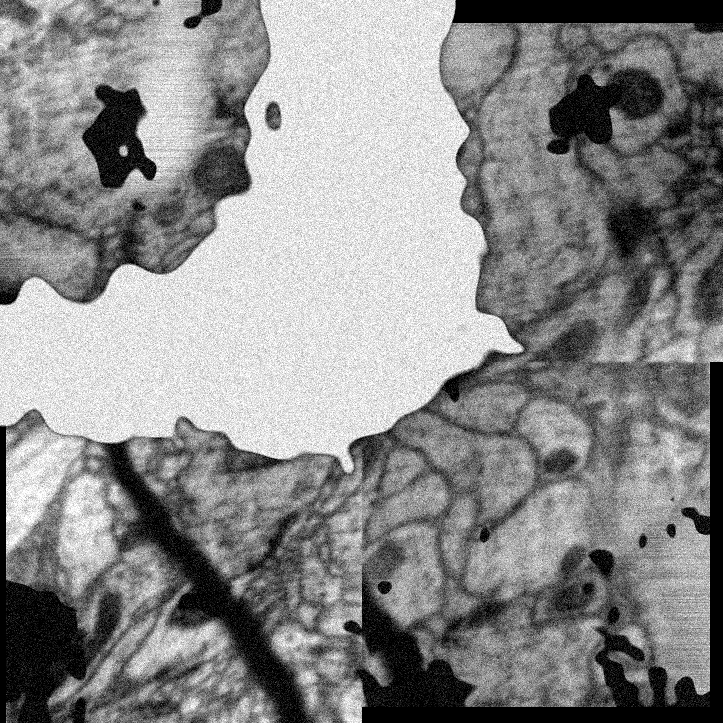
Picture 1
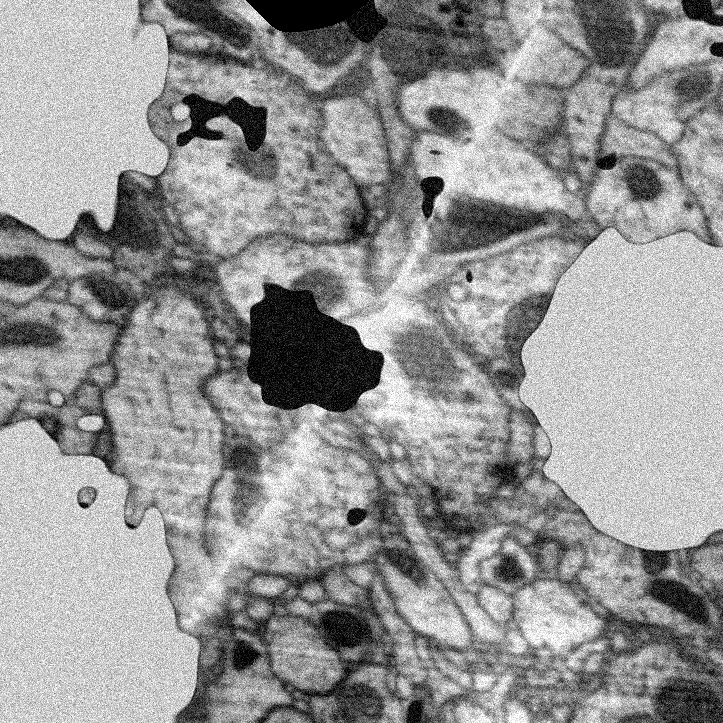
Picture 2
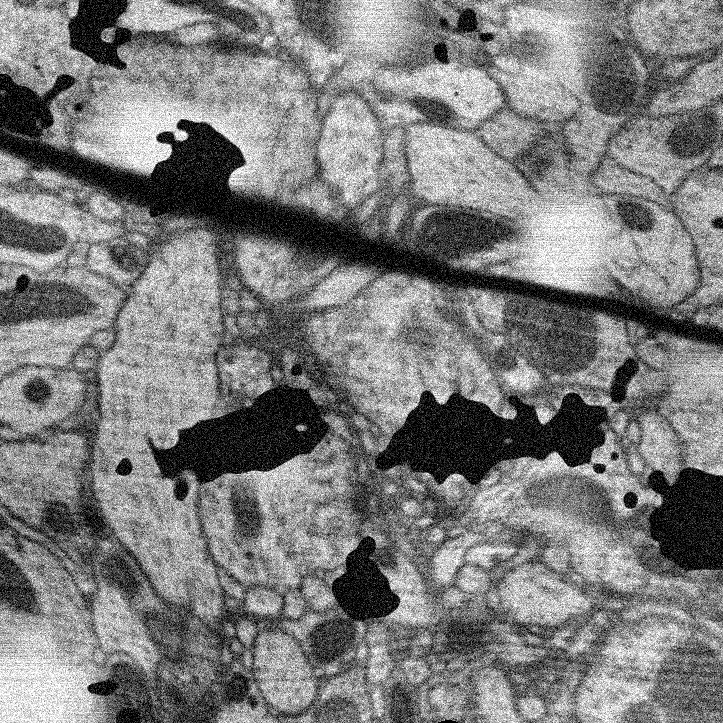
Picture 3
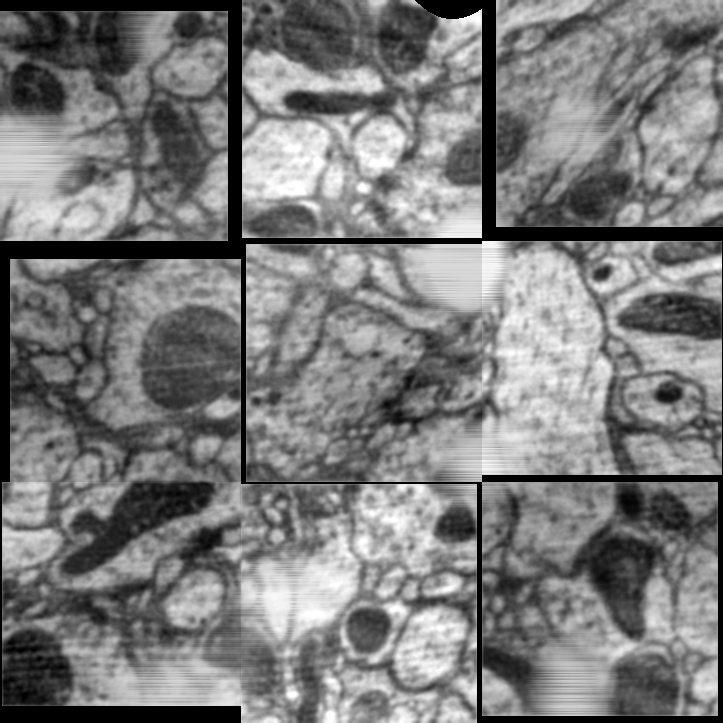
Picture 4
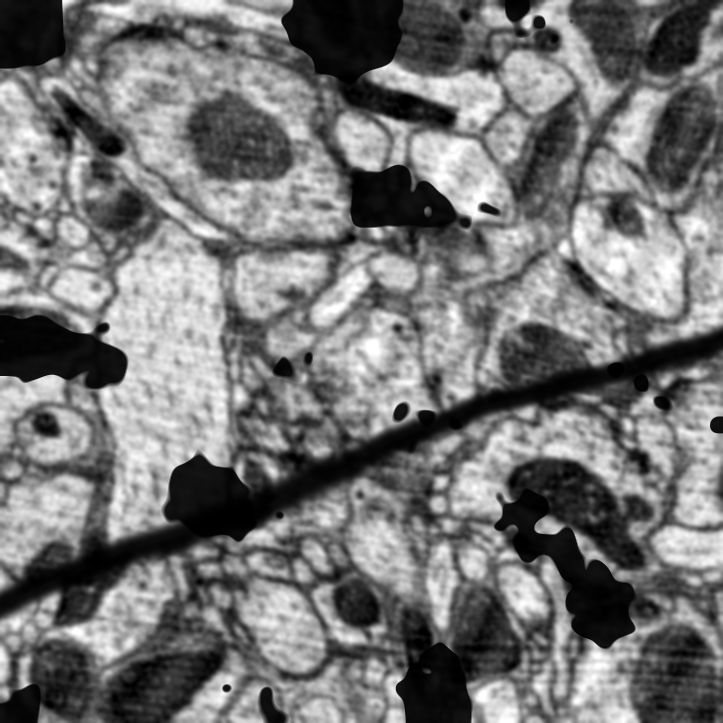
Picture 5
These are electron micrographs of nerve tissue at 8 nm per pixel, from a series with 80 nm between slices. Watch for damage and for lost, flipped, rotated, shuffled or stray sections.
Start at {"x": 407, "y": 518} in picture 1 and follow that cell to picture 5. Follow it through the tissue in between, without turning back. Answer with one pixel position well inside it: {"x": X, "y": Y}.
{"x": 602, "y": 171}

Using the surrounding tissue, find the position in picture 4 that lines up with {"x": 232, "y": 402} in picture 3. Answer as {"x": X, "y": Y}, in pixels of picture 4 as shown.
{"x": 481, "y": 416}

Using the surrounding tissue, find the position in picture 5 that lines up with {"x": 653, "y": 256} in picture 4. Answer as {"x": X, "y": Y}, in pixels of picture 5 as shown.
{"x": 37, "y": 268}

